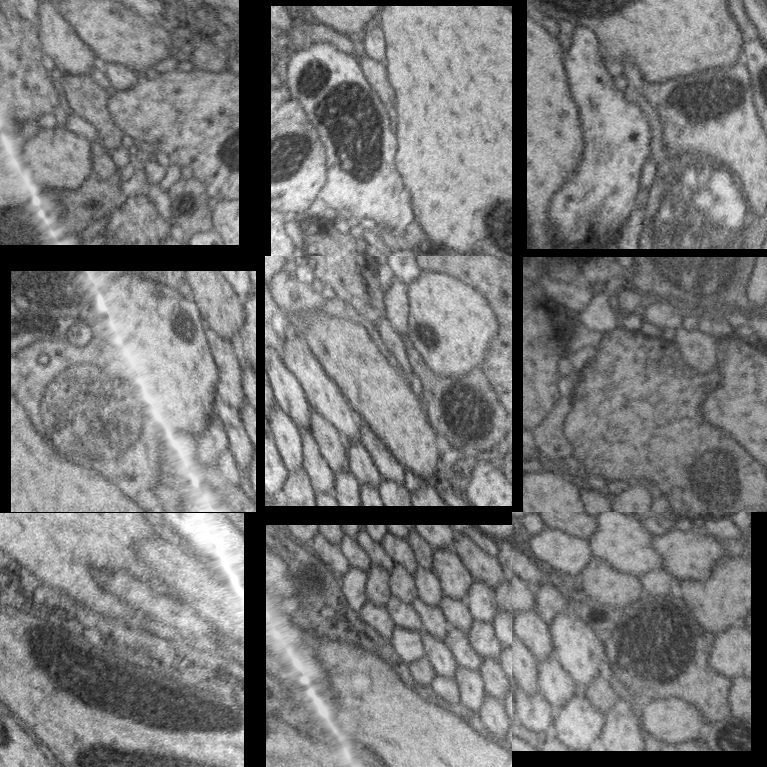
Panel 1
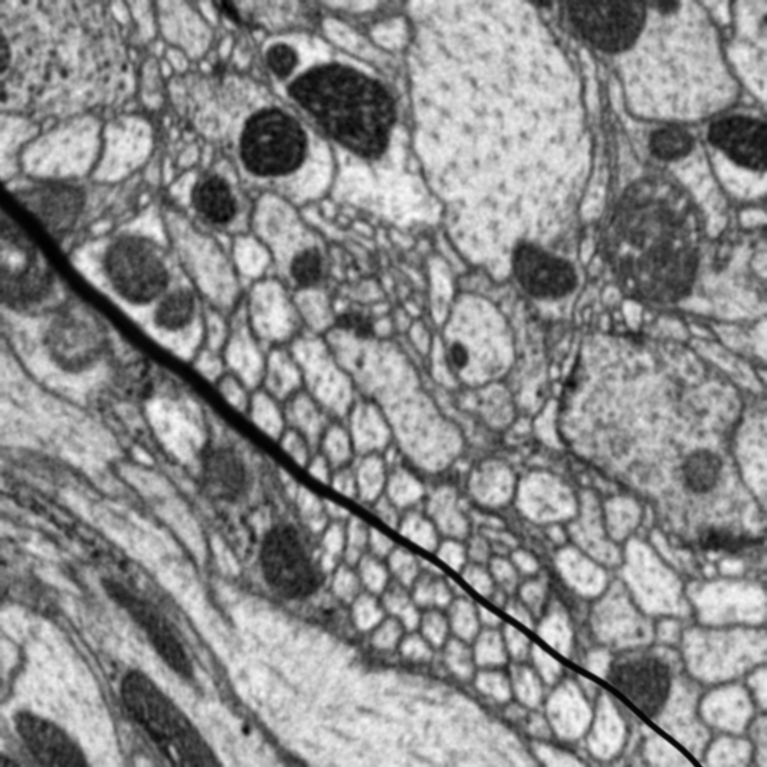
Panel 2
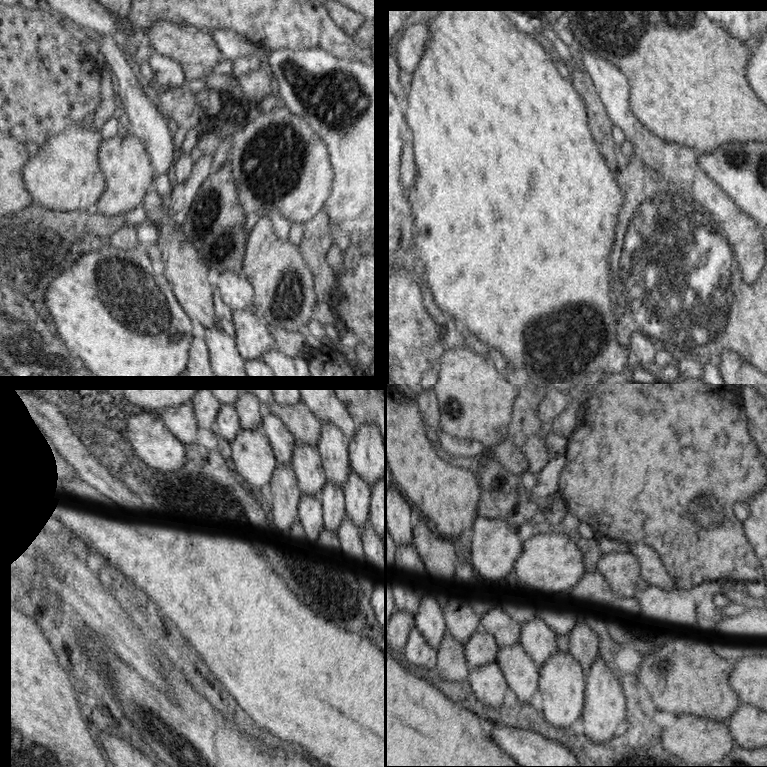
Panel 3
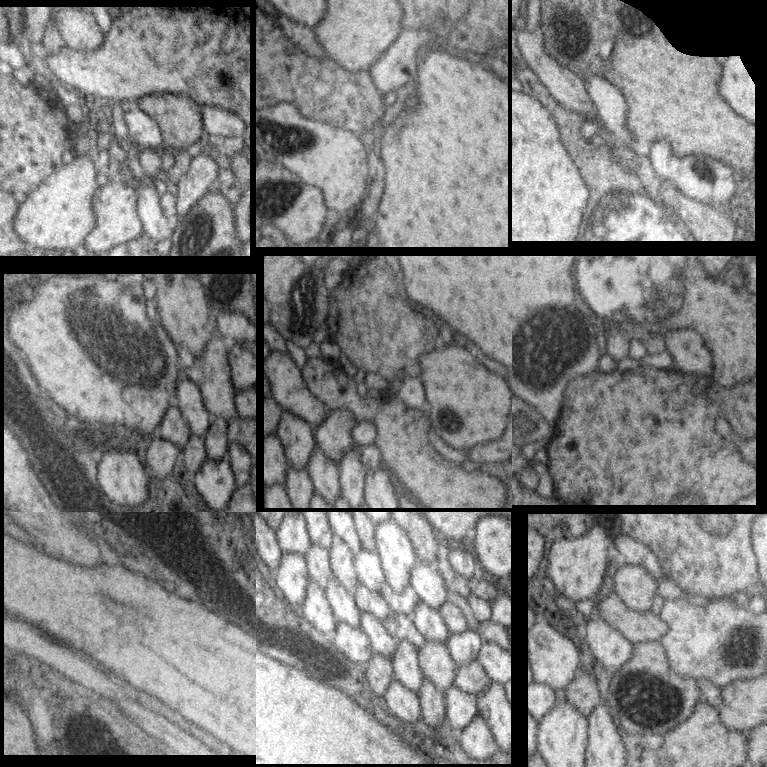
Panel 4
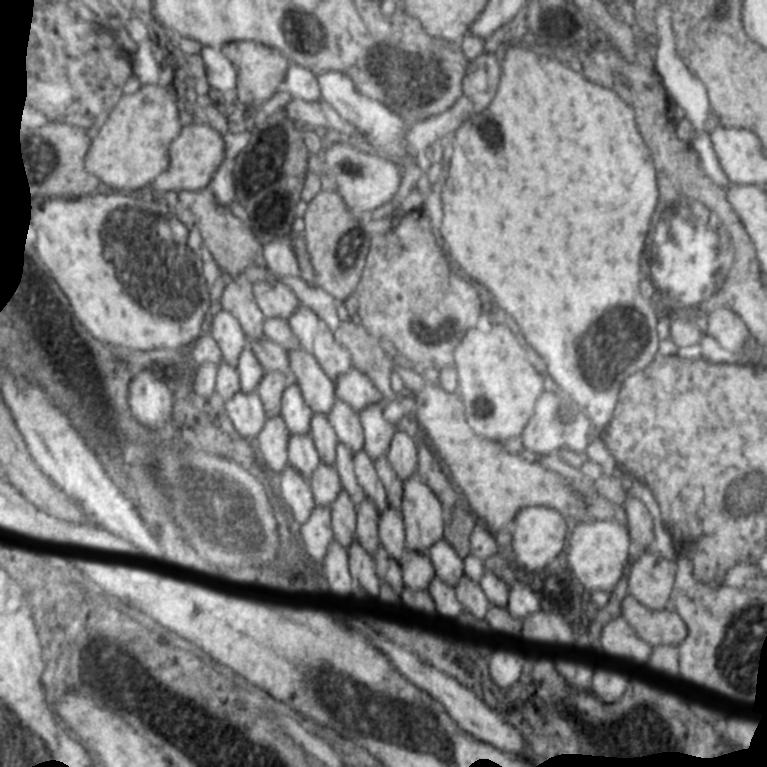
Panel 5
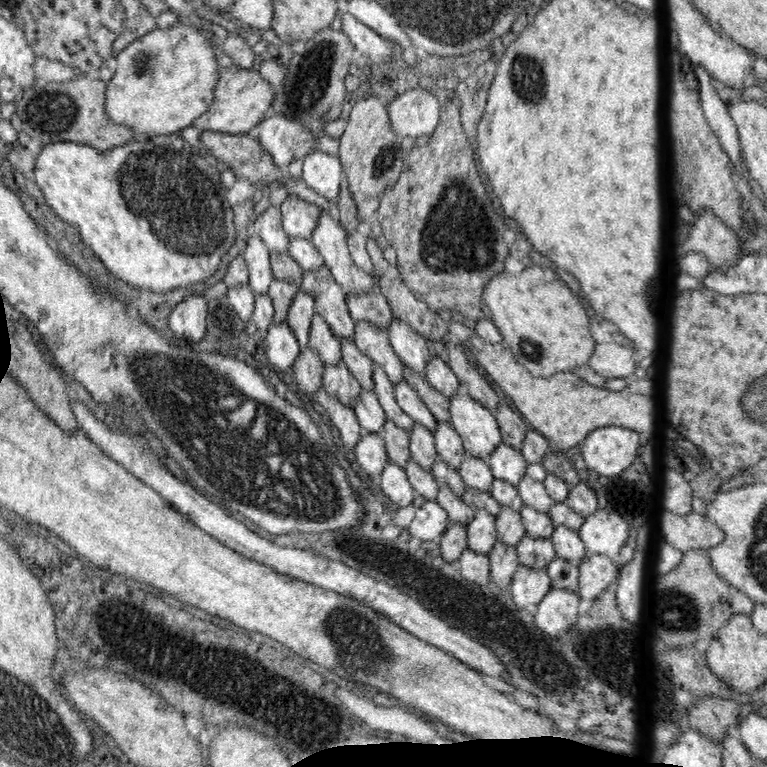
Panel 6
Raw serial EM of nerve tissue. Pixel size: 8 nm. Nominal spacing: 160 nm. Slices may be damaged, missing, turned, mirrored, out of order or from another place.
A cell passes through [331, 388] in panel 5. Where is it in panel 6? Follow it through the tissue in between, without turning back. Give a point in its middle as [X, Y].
[331, 303]

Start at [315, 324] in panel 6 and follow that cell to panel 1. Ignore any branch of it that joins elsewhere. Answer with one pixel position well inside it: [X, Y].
[322, 478]

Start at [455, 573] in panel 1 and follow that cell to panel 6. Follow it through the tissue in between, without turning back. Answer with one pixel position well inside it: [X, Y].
[475, 425]

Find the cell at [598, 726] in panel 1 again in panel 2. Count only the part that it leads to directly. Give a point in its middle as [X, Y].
[570, 712]

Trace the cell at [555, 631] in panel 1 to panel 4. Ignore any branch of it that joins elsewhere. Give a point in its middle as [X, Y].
[554, 660]

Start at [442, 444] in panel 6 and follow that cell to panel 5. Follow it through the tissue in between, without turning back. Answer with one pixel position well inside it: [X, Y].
[392, 535]

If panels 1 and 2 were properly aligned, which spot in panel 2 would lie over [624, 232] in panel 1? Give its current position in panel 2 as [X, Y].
[598, 249]

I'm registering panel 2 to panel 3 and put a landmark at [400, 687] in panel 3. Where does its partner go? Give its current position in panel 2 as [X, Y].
[381, 677]

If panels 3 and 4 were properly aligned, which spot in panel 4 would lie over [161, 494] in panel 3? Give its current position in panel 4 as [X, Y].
[139, 524]

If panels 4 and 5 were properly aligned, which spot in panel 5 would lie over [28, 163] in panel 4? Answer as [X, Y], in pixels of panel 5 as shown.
[94, 100]

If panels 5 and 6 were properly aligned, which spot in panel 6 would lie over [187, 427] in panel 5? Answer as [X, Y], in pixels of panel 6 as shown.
[224, 374]

